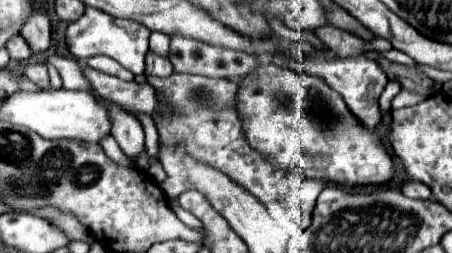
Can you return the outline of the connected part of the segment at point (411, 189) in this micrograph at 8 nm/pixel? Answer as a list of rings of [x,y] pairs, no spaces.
[[[408,180],[408,182],[402,182],[400,184],[400,192],[404,196],[410,196],[410,198],[430,198],[430,188],[422,182],[414,182],[414,180]]]

